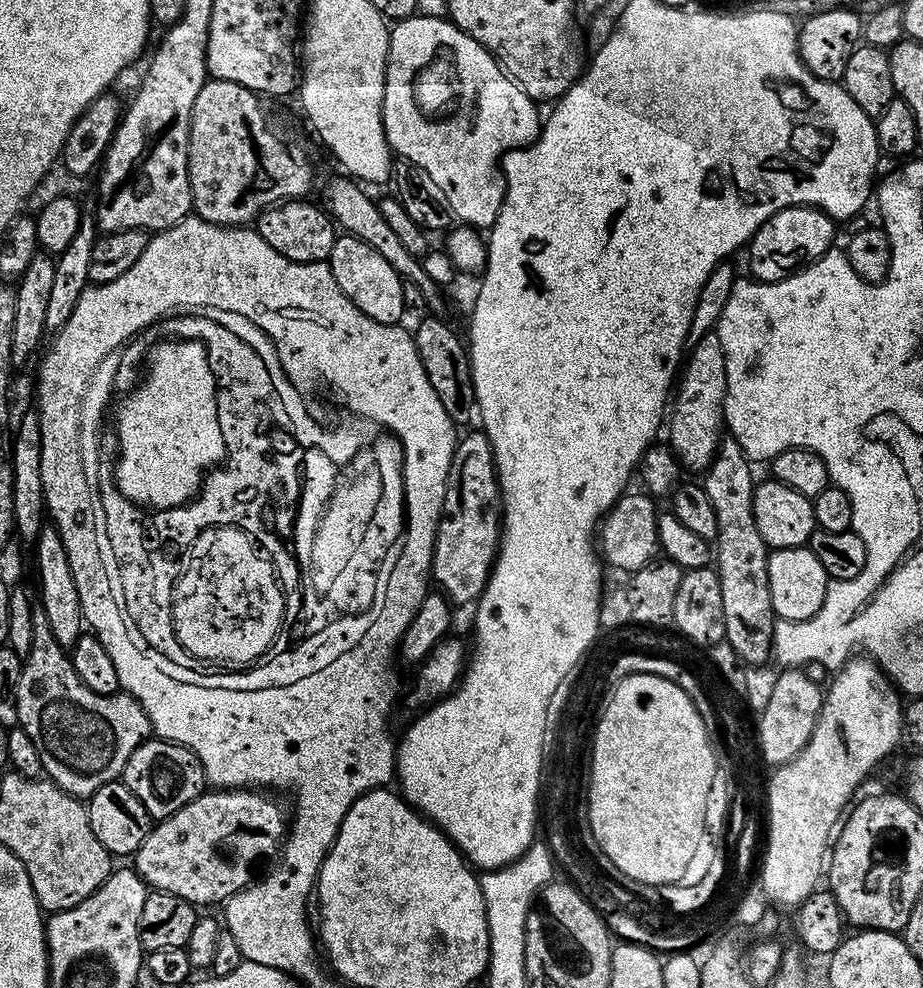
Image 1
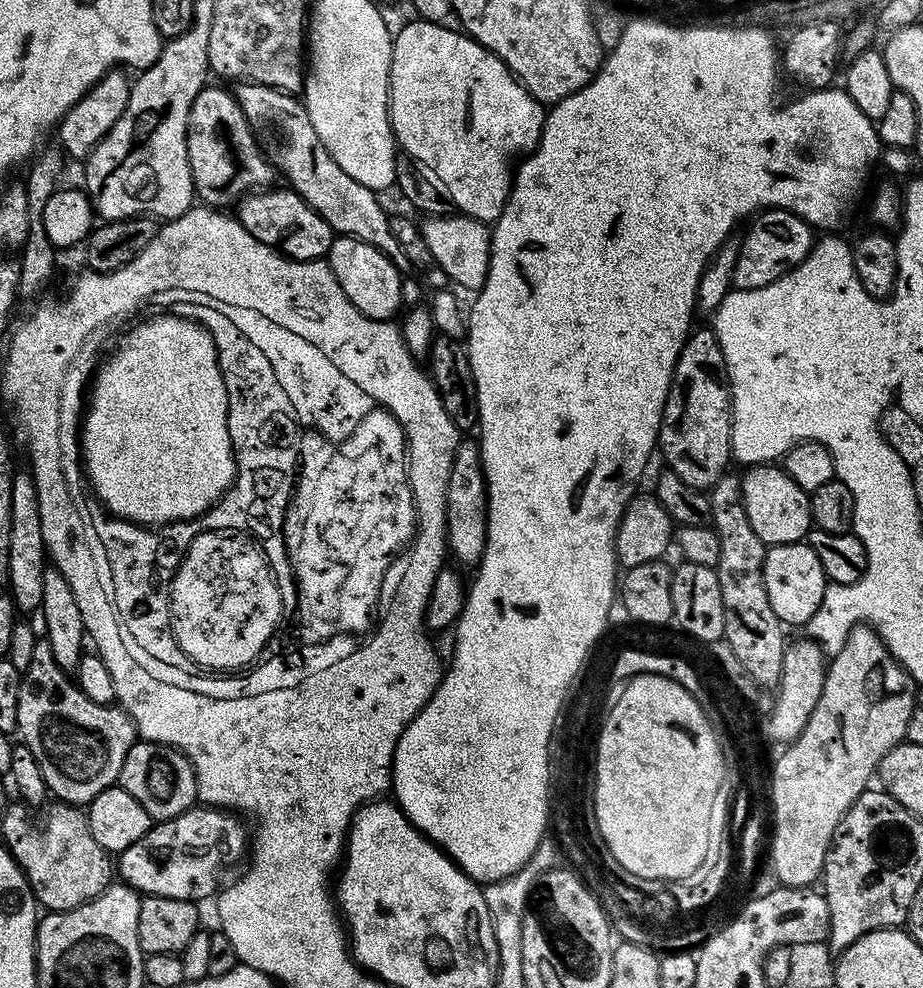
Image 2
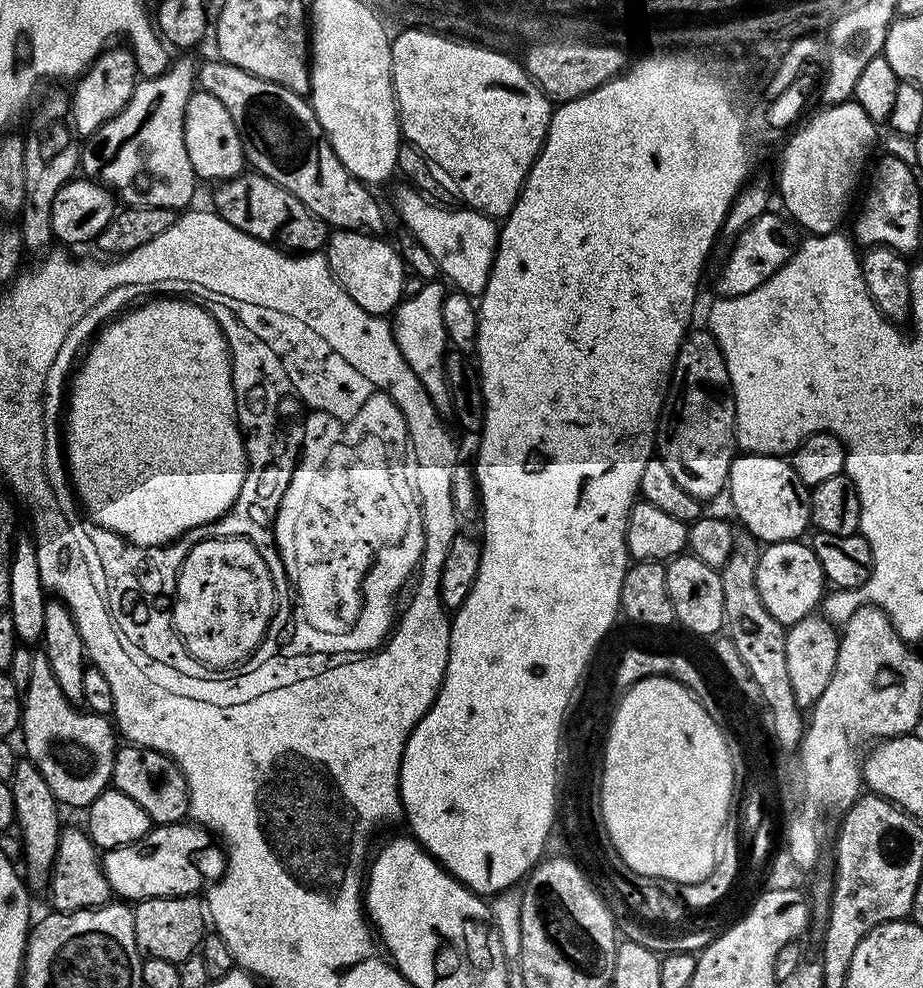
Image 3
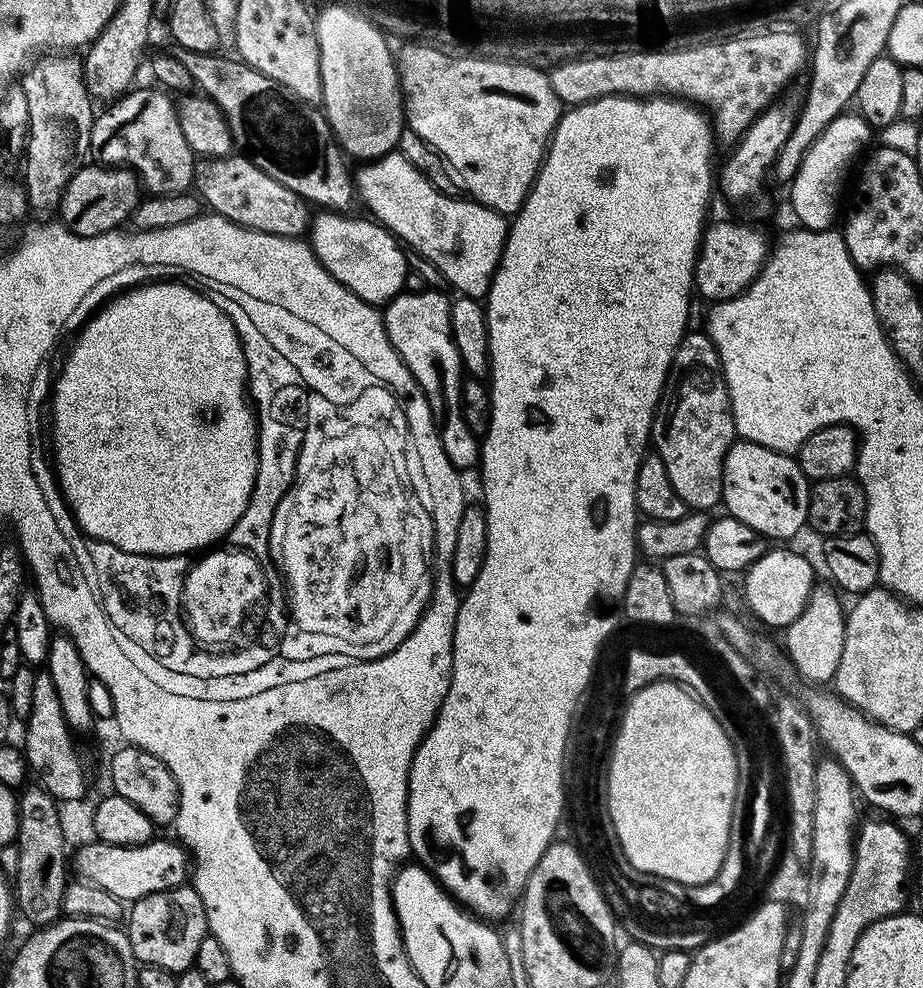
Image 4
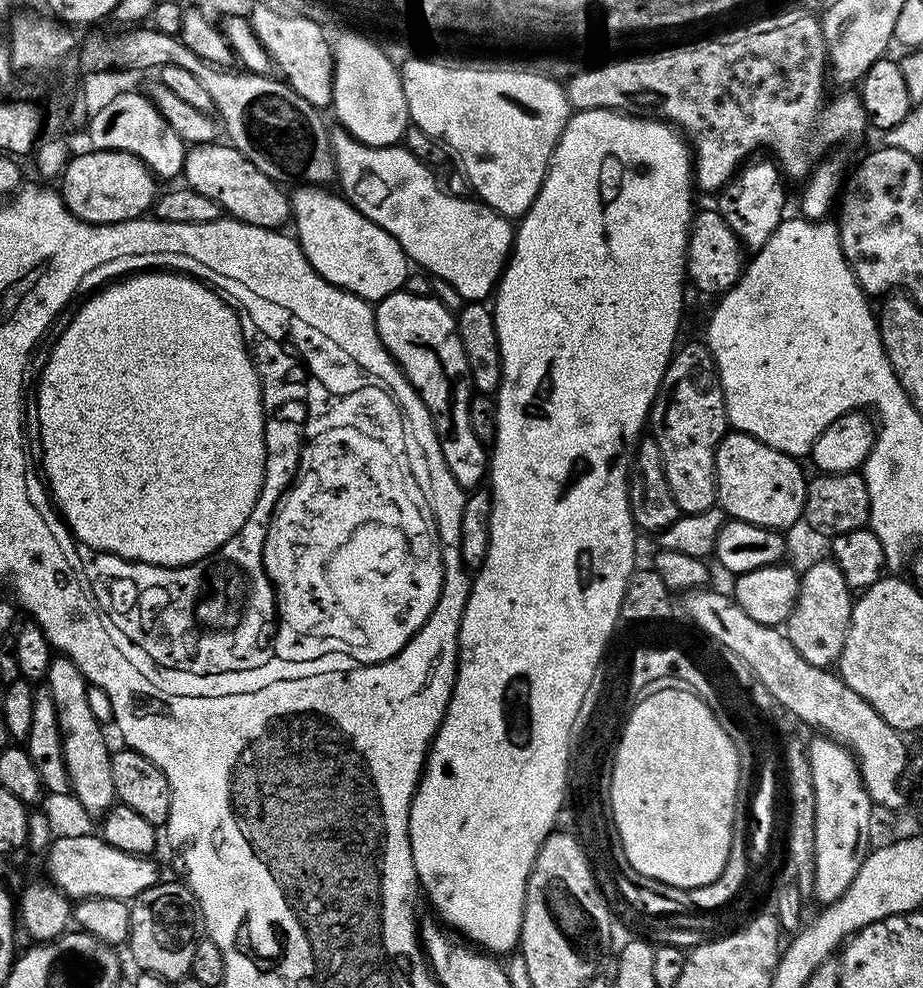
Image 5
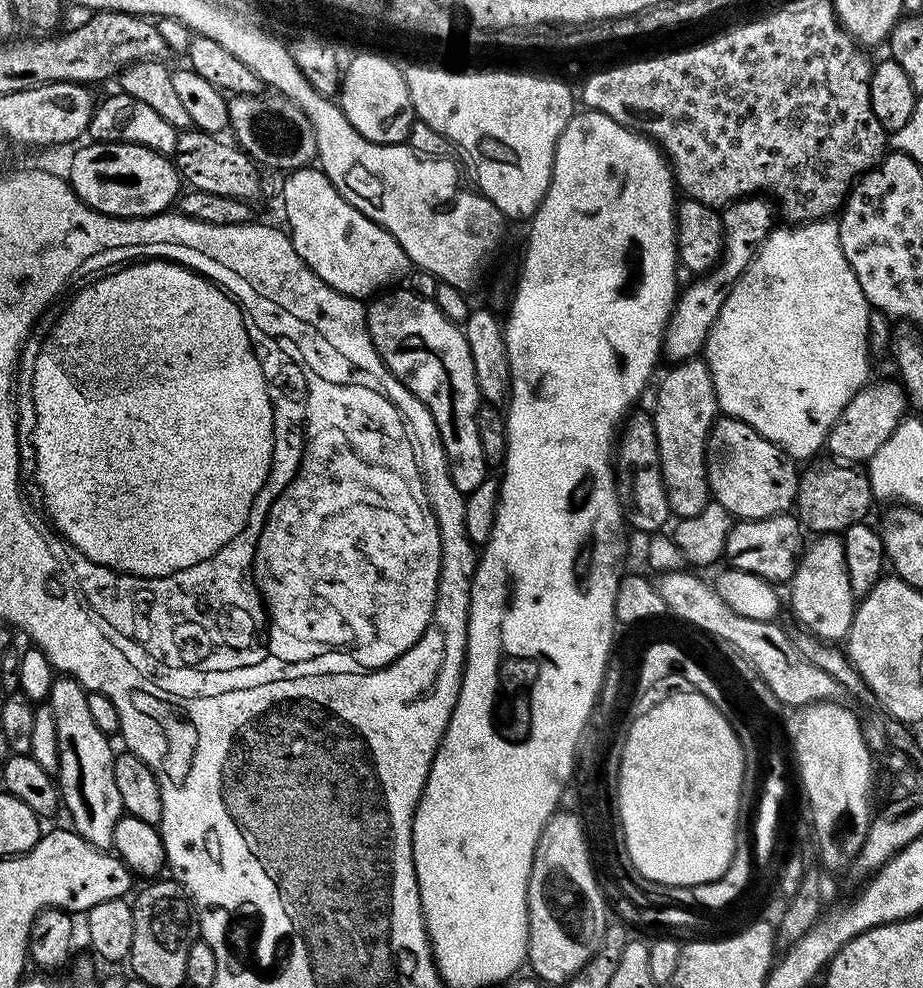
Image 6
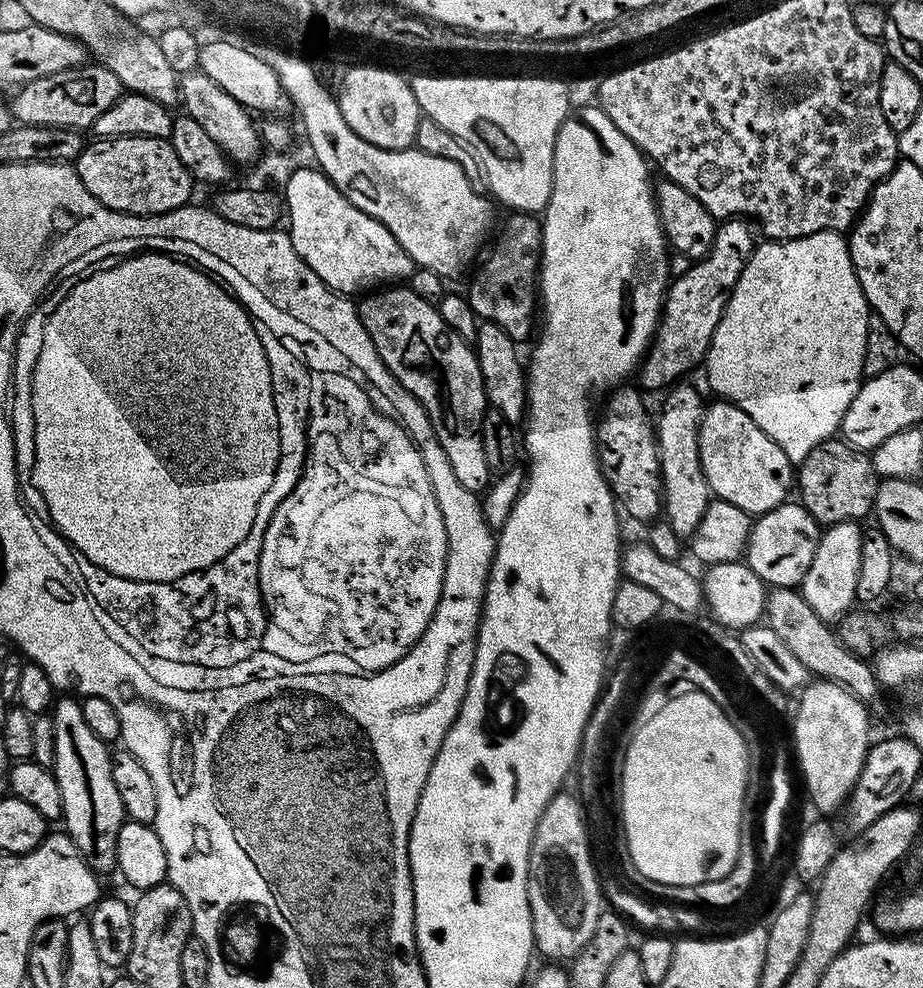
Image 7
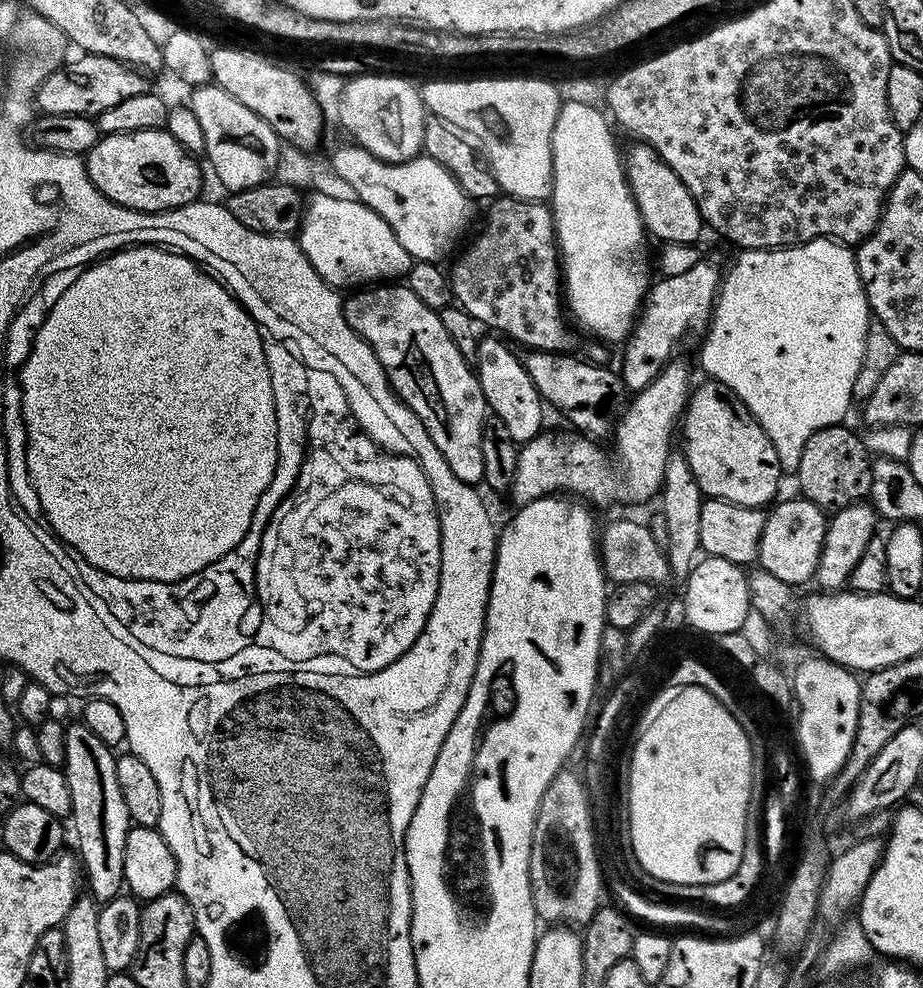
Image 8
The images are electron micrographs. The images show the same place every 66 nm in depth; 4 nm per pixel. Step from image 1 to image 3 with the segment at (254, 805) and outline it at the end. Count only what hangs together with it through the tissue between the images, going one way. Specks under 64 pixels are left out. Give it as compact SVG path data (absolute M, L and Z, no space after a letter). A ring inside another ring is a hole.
M195 822L153 827L139 844L107 849L102 856L104 876L110 882L113 893L128 902L139 902L155 896L191 896L199 893L200 888L200 868L196 865L196 855L207 846L208 839L208 829Z

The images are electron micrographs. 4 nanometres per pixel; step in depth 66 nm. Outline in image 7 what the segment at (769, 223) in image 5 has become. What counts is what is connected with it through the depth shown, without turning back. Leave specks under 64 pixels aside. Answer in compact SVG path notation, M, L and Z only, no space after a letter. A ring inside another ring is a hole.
M742 218L719 223L715 242L708 254L691 263L684 274L669 283L656 335L653 336L647 356L639 369L641 372L638 384L643 391L658 390L686 370L703 363L709 342L713 340L713 332L720 324L721 314L728 304L729 294L745 273L745 264L753 255L754 236L749 227L751 225Z

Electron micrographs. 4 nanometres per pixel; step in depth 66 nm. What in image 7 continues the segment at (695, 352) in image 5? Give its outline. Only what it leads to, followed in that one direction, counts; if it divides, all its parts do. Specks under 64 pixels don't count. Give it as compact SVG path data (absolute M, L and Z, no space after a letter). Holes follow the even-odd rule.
M680 386L671 392L668 402L669 405L661 412L659 418L656 418L654 424L660 458L662 508L666 522L674 530L675 536L684 542L691 539L693 533L696 532L698 522L704 517L705 510L711 503L712 493L709 487L709 480L703 474L700 465L698 450L698 411L696 412L696 408L700 404L700 398L694 389L688 386Z

